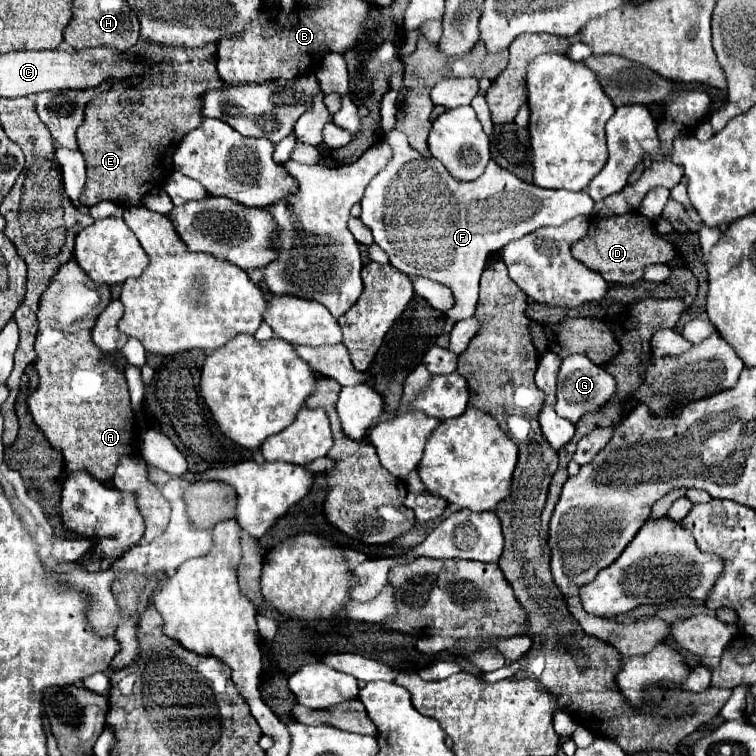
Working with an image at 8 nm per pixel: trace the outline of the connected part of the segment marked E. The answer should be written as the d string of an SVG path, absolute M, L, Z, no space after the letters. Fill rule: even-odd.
M143 43L137 51L139 61L143 61L145 71L129 79L113 81L111 89L95 95L85 107L85 119L77 129L79 151L87 163L87 183L83 187L79 203L91 207L99 201L115 201L121 207L141 205L141 197L149 191L159 189L165 179L173 173L173 151L177 149L181 137L195 129L201 117L201 95L207 89L221 89L225 83L217 75L217 43L205 47L169 47L163 43Z

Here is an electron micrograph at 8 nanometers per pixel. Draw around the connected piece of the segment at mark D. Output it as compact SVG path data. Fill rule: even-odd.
M641 213L615 215L607 219L589 219L589 233L573 245L573 257L585 267L597 271L607 283L629 285L643 277L643 267L651 263L667 263L675 257L675 247L655 233L653 221Z

